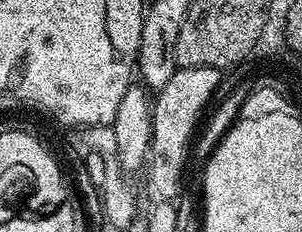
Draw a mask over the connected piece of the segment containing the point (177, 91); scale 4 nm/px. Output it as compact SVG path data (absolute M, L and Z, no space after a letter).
M178 68L163 84L163 88L156 91L153 98L153 141L151 143L151 153L147 159L147 171L149 178L153 181L153 190L165 200L173 200L181 190L181 173L185 170L185 157L189 154L189 141L193 138L193 133L197 130L197 121L201 118L201 113L209 106L209 101L218 93L218 86L223 79L222 71L215 68Z

